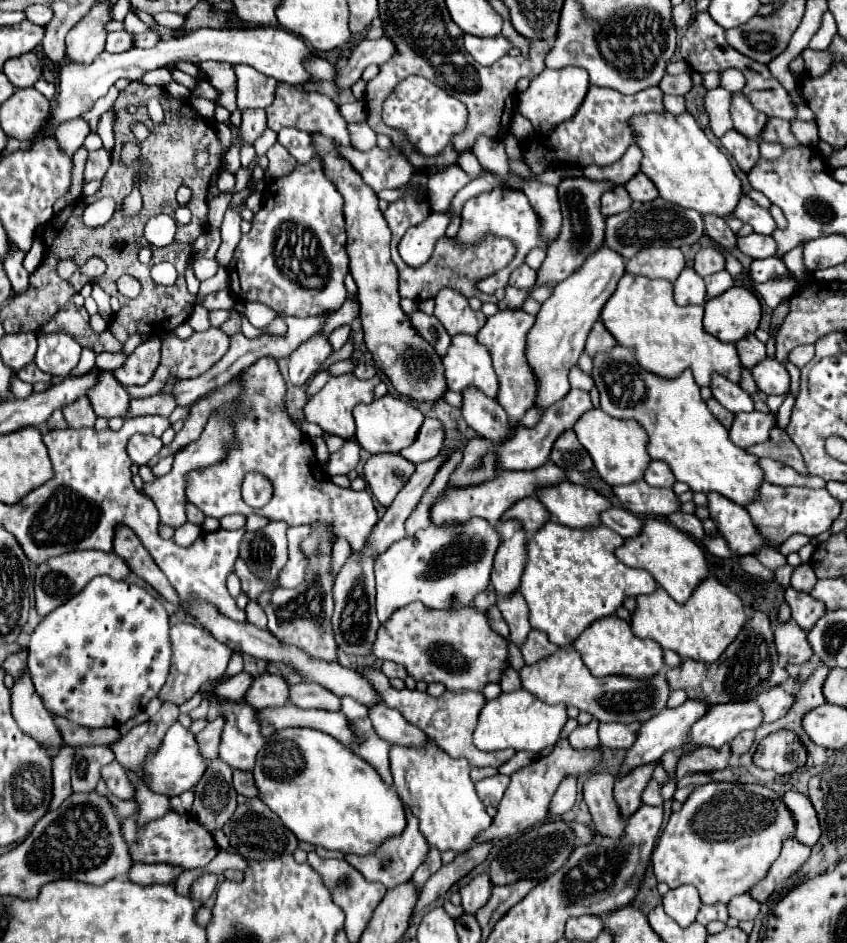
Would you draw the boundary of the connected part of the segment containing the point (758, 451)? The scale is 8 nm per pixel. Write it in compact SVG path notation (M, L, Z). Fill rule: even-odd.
M777 427L771 431L771 437L769 437L767 443L753 445L747 451L753 453L753 455L757 455L757 457L769 457L769 459L775 459L775 461L779 461L783 465L789 465L789 467L793 467L801 475L809 475L799 449L787 437L787 433L781 431L781 429L777 429Z

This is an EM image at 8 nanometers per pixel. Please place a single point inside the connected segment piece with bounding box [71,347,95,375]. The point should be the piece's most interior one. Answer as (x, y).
(87, 362)

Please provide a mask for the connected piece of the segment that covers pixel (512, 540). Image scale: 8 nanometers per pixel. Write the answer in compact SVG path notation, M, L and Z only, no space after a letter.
M501 521L497 525L501 545L495 555L495 567L491 573L491 585L497 595L513 595L519 589L519 579L525 561L527 535L519 529L517 521Z

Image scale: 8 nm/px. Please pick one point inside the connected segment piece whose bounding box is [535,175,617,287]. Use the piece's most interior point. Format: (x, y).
(582, 233)

